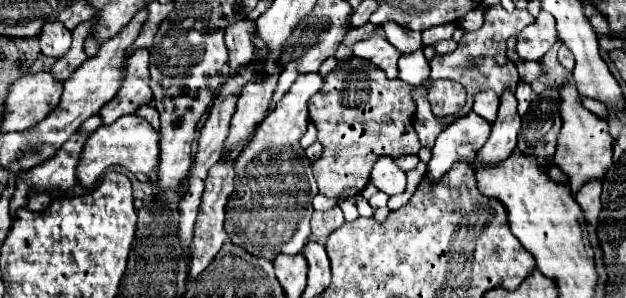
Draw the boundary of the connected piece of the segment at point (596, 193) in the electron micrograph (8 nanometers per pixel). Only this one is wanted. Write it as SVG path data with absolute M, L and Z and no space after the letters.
M590 182L586 186L582 186L582 190L576 194L576 200L578 204L582 206L584 210L584 216L586 216L586 222L588 226L596 232L600 228L600 212L602 212L602 200L600 200L600 182Z

